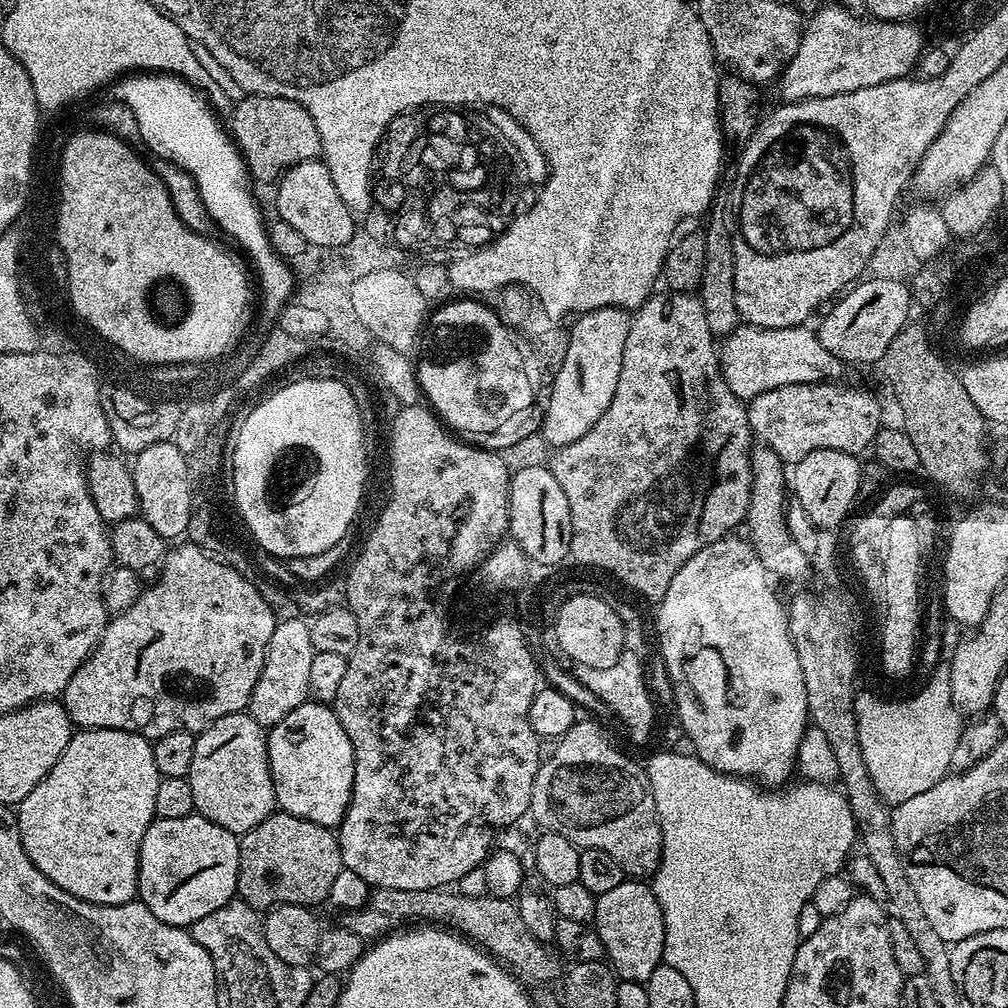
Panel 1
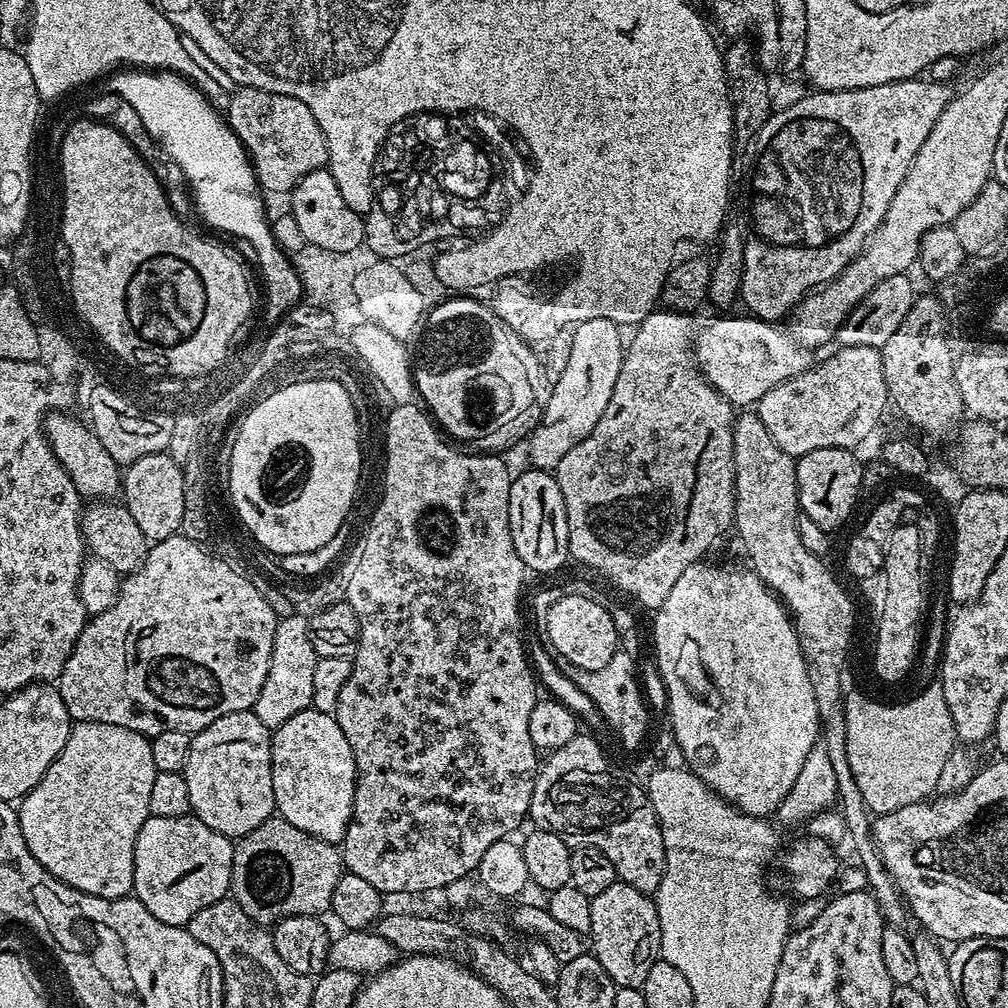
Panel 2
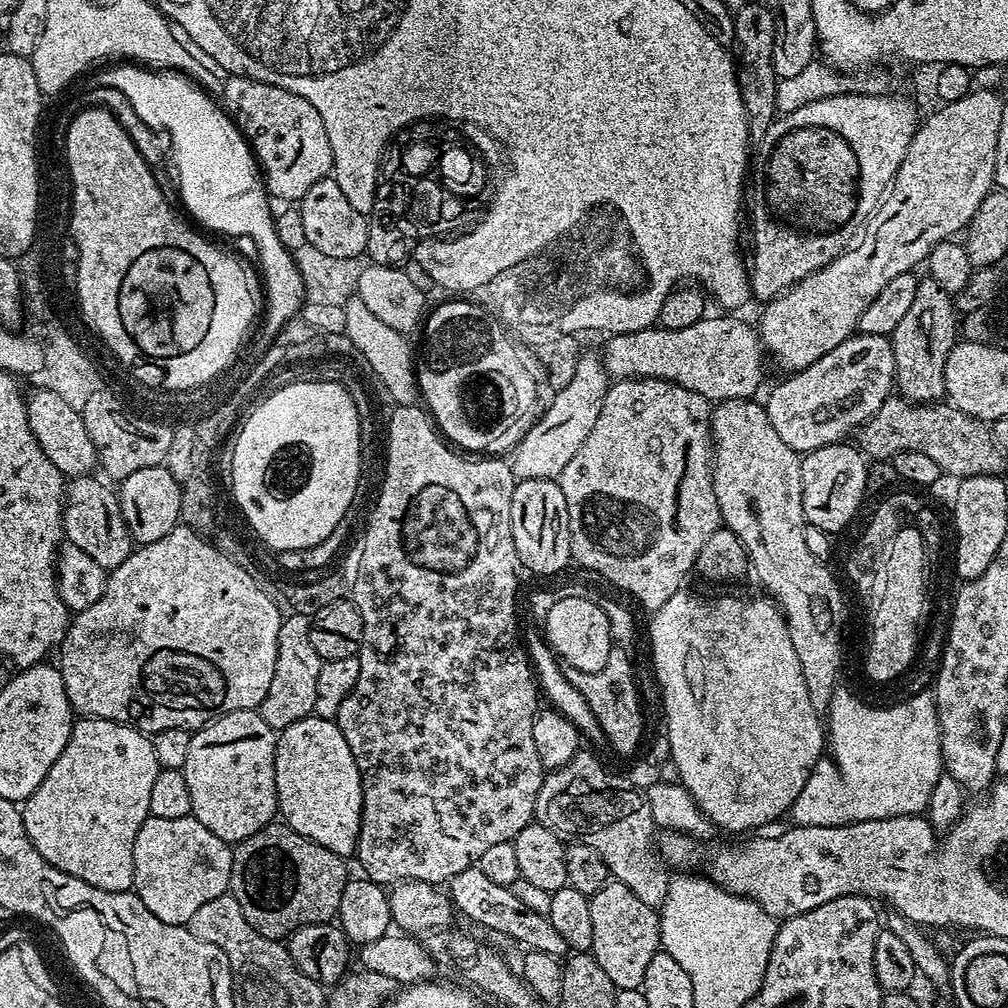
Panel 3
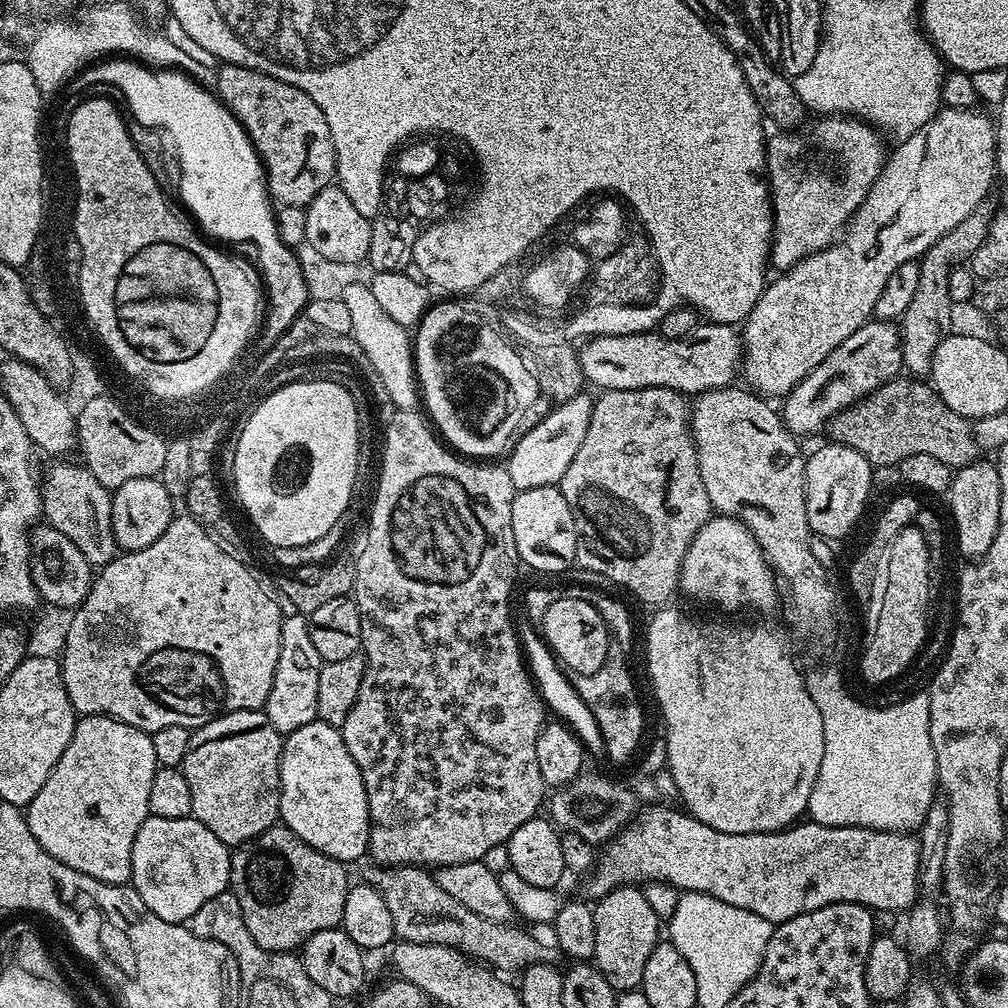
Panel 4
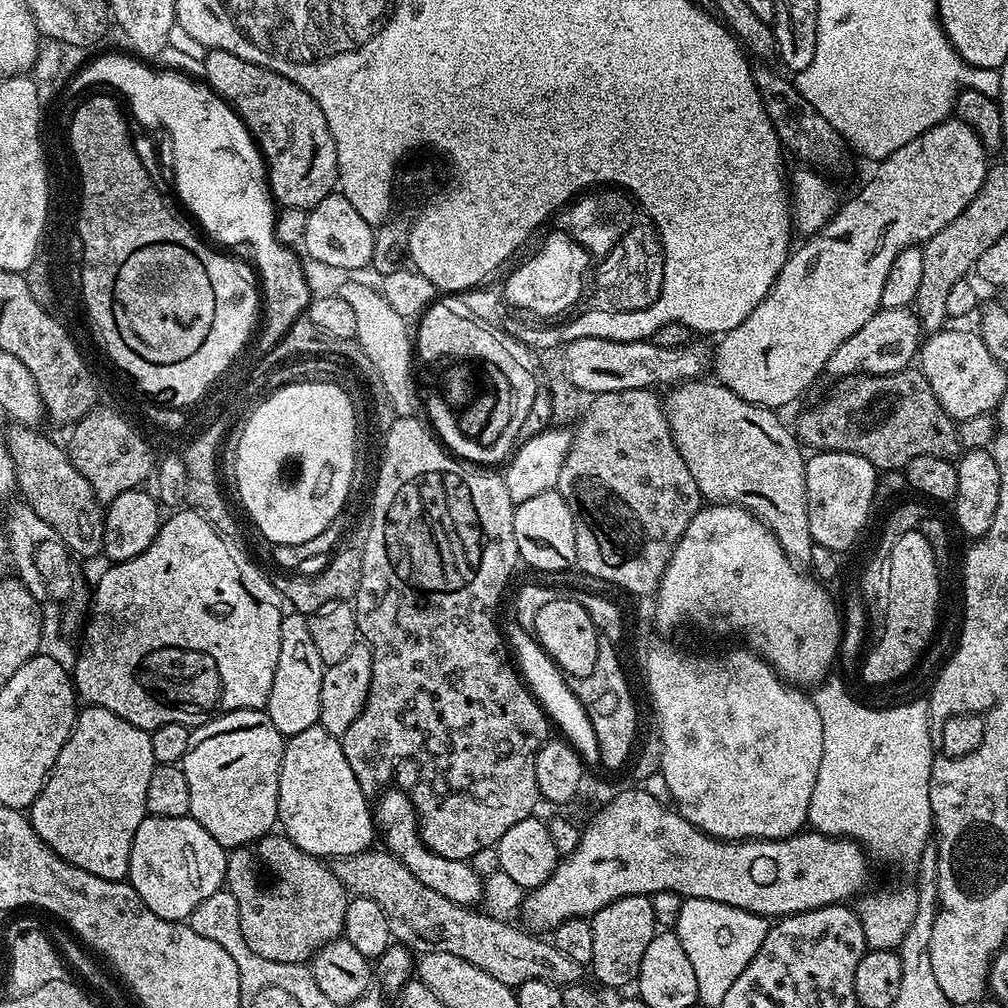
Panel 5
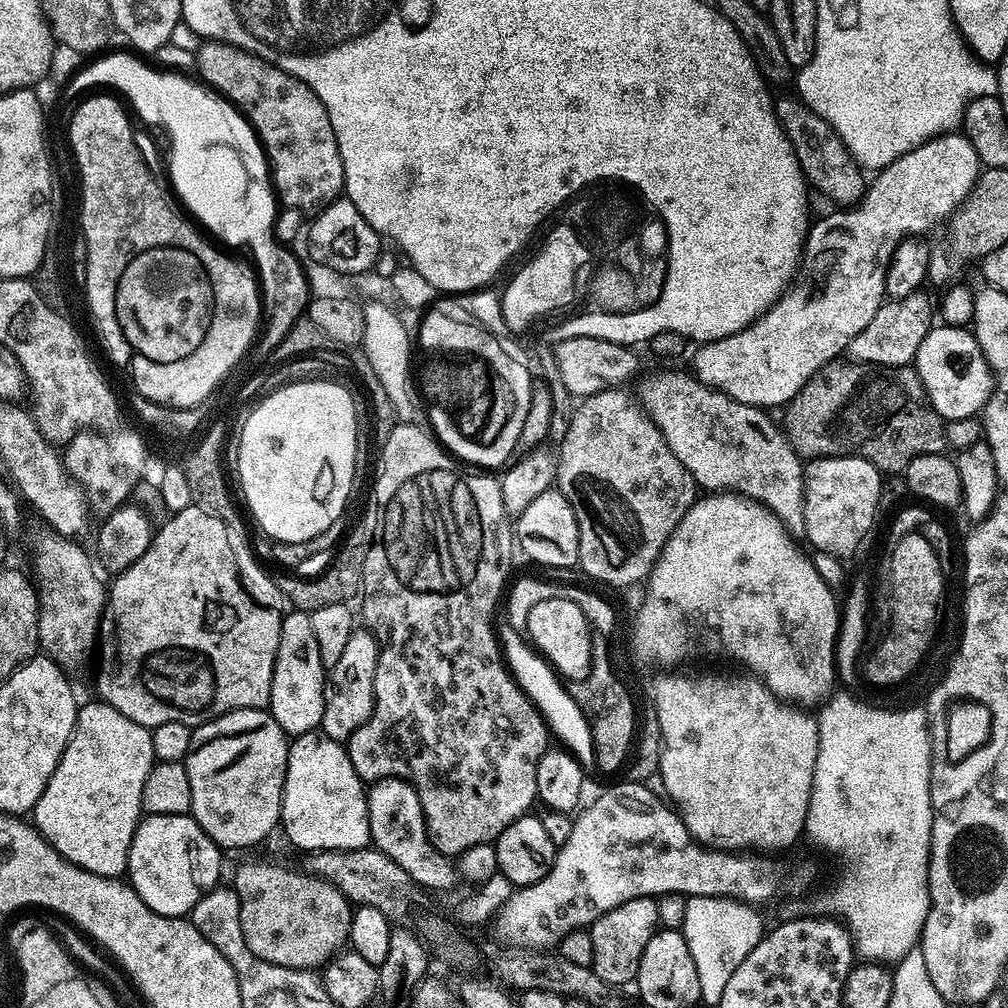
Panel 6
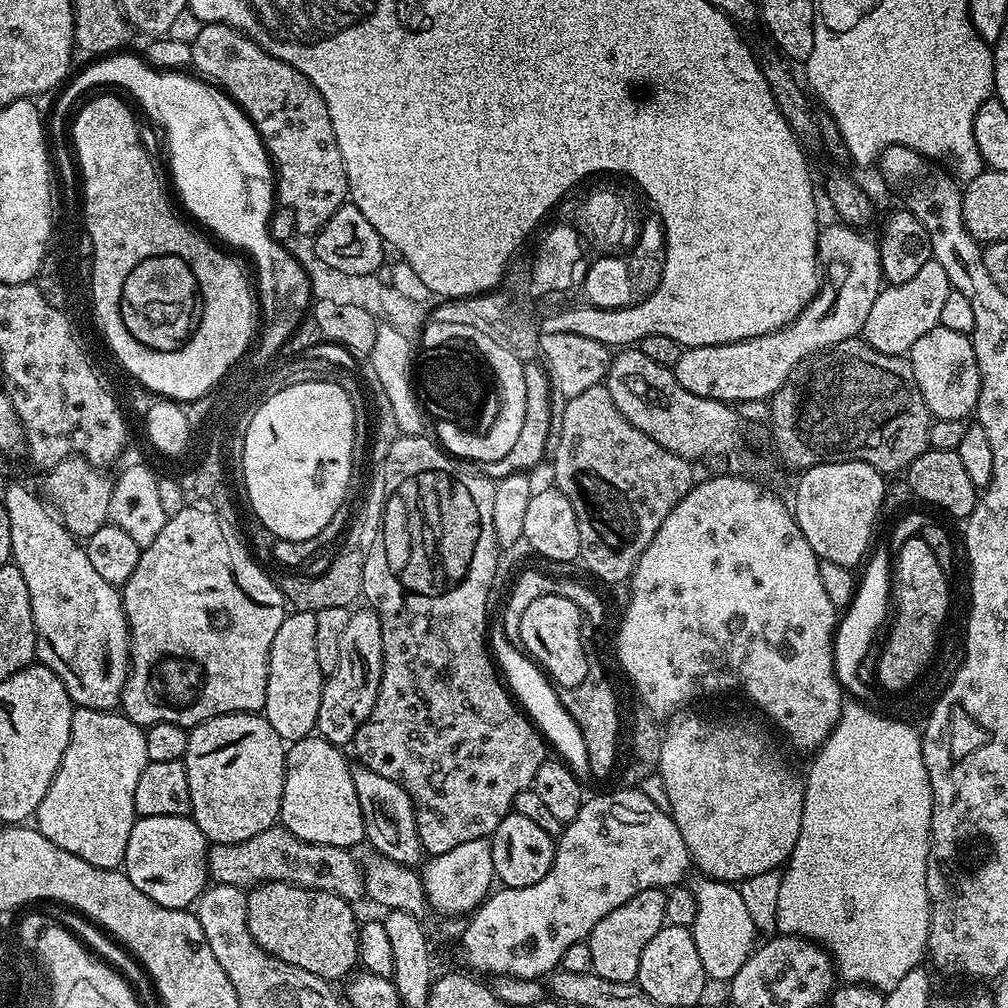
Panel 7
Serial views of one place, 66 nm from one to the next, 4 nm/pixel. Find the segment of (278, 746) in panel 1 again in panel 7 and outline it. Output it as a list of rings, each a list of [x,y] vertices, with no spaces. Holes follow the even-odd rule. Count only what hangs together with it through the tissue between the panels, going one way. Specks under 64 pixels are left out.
[[[319,734],[303,736],[287,749],[284,757],[284,793],[280,807],[279,823],[290,834],[300,840],[338,846],[349,850],[355,849],[359,840],[365,839],[362,810],[358,806],[358,794],[354,790],[354,778],[350,760],[343,756],[341,749]]]

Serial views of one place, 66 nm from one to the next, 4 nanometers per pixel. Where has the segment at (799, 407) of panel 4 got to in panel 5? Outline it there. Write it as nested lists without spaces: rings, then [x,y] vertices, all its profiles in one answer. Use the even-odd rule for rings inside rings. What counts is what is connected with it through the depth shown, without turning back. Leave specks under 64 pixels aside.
[[[881,307],[880,311],[874,313],[870,322],[862,326],[832,357],[830,364],[837,368],[840,374],[891,374],[909,367],[913,363],[918,352],[918,345],[921,343],[920,320],[912,313],[911,307],[886,308]]]

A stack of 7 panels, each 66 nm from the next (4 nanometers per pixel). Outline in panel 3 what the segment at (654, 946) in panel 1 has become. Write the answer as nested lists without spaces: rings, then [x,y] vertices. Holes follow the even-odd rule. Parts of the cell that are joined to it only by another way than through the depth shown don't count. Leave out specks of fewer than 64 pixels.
[[[613,879],[604,884],[602,890],[598,890],[590,898],[590,919],[594,926],[594,942],[590,955],[596,959],[598,966],[602,966],[602,970],[606,970],[610,982],[614,982],[614,986],[618,990],[640,988],[646,978],[646,966],[650,966],[650,958],[654,958],[654,954],[661,951],[662,948],[660,943],[660,917],[657,909],[645,906],[634,895],[634,890],[630,890],[630,886],[626,886],[618,879]]]

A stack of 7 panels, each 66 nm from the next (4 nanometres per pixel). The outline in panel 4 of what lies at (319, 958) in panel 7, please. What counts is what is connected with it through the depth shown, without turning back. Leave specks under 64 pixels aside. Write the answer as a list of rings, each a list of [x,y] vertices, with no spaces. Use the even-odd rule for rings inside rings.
[[[273,826],[258,834],[252,840],[239,845],[231,853],[232,879],[230,891],[238,898],[240,917],[244,920],[250,938],[266,952],[295,953],[318,930],[341,927],[346,910],[346,894],[350,887],[348,872],[343,863],[302,842],[298,834],[289,828]]]

